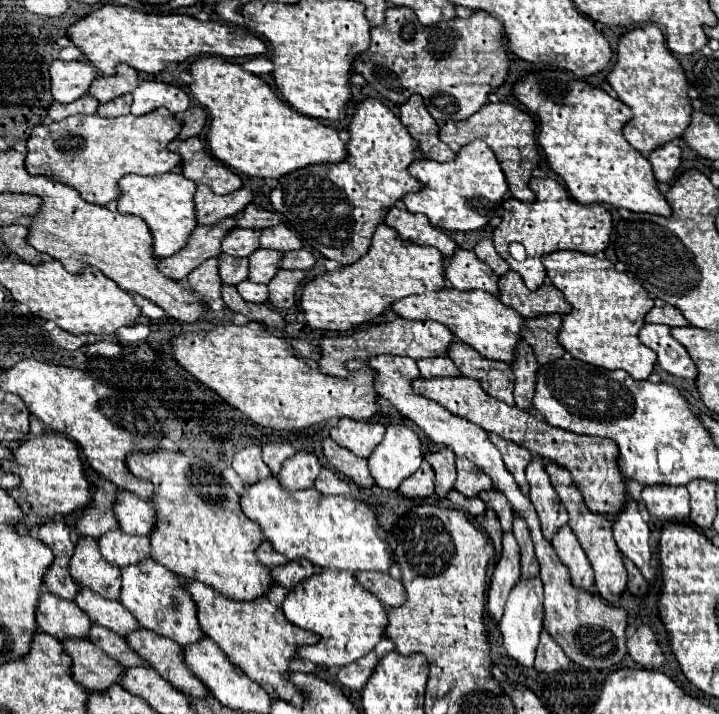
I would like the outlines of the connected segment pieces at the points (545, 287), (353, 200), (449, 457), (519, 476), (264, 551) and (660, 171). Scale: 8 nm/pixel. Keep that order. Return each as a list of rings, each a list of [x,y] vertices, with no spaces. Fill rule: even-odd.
[[[507,271],[499,277],[499,301],[519,311],[525,319],[537,317],[543,313],[565,315],[571,311],[563,293],[553,287],[549,281],[543,283],[537,291],[529,291],[515,271]]]
[[[367,97],[355,103],[355,113],[349,123],[349,159],[311,165],[303,167],[303,171],[283,175],[269,195],[271,205],[283,215],[283,223],[311,249],[341,265],[355,263],[367,253],[371,235],[383,223],[387,207],[393,207],[407,191],[419,191],[419,181],[407,171],[417,147],[417,141],[413,141],[391,109],[379,99]]]
[[[441,449],[437,453],[425,453],[425,459],[435,471],[435,493],[439,497],[445,497],[453,489],[457,479],[455,453],[451,449]]]
[[[491,433],[489,439],[491,439],[491,443],[501,451],[503,461],[505,461],[505,467],[507,467],[509,473],[515,477],[515,481],[517,481],[521,493],[527,495],[527,493],[529,493],[529,483],[527,483],[527,479],[525,479],[525,469],[527,469],[527,465],[531,463],[531,453],[529,453],[525,447],[519,447],[517,443],[511,443],[511,441],[507,441],[507,439],[495,435],[495,433]]]
[[[263,541],[260,546],[257,547],[255,555],[257,555],[257,559],[259,559],[267,569],[273,569],[273,567],[285,565],[285,563],[289,561],[289,559],[281,555],[281,553],[275,553],[275,551],[273,551],[273,547],[271,547],[267,541]]]
[[[665,143],[647,155],[649,163],[653,165],[653,173],[657,181],[669,183],[675,177],[675,171],[681,163],[681,149],[677,143]]]

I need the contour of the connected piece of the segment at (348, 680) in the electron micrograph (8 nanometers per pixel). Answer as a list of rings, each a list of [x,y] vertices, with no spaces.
[[[369,653],[361,659],[357,659],[355,663],[349,663],[345,667],[341,667],[337,671],[337,681],[343,685],[343,687],[349,687],[353,691],[361,691],[365,681],[369,679],[371,671],[375,669],[377,665],[377,655],[375,653]]]

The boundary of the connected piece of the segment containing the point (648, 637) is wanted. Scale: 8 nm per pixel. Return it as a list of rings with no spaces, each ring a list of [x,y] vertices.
[[[645,625],[627,639],[627,651],[633,661],[645,669],[659,669],[663,665],[663,653],[657,645],[655,633]]]

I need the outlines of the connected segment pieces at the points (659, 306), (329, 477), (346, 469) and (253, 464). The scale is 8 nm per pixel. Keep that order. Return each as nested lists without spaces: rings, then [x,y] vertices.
[[[655,299],[655,305],[651,307],[651,311],[645,315],[647,323],[663,323],[669,327],[677,327],[677,325],[689,325],[687,319],[679,313],[677,307],[663,303],[661,299]]]
[[[323,467],[319,477],[315,479],[315,489],[323,495],[349,495],[347,481],[327,467]]]
[[[329,437],[323,441],[323,453],[329,459],[331,467],[335,467],[345,477],[351,477],[359,487],[373,487],[375,479],[371,479],[367,459],[359,459],[357,455],[351,455],[351,451],[345,451]]]
[[[247,445],[233,457],[233,469],[245,483],[255,483],[259,479],[265,479],[271,475],[269,467],[261,459],[261,447],[259,445]]]

